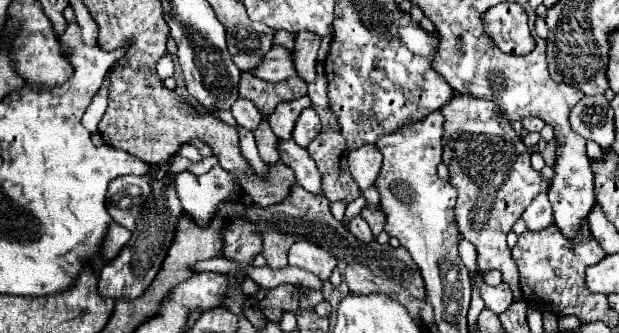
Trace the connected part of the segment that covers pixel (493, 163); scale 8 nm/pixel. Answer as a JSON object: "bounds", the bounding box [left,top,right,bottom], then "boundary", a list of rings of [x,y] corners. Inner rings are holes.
{"bounds":[440,94,550,301],"boundary":[[[456,94],[450,104],[440,110],[444,116],[444,152],[442,162],[450,170],[450,184],[458,190],[454,206],[456,224],[462,238],[476,246],[478,274],[498,270],[507,283],[514,301],[522,300],[519,271],[506,246],[506,234],[520,218],[526,206],[550,188],[550,180],[544,180],[530,164],[530,152],[522,138],[514,132],[512,124],[500,116],[500,110],[490,100],[476,100],[474,96]]]}

